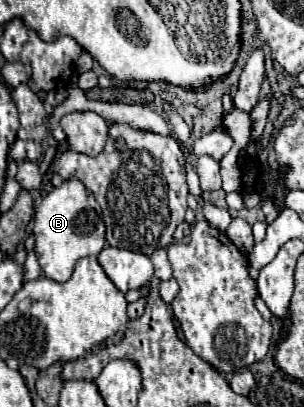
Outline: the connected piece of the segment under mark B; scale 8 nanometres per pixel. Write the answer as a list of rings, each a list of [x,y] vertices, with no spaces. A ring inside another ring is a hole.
[[[78,179],[64,181],[60,187],[52,189],[42,199],[34,215],[32,233],[36,239],[34,251],[44,277],[52,281],[68,281],[78,259],[98,255],[102,251],[106,239],[104,239],[104,219],[100,213],[102,211],[94,195],[90,195],[90,191],[86,191],[86,187],[82,187]]]

